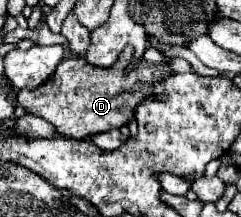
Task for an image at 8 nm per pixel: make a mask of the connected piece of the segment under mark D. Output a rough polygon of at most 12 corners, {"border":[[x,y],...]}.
{"border":[[67,58],[17,100],[59,134],[121,128],[169,66]]}

